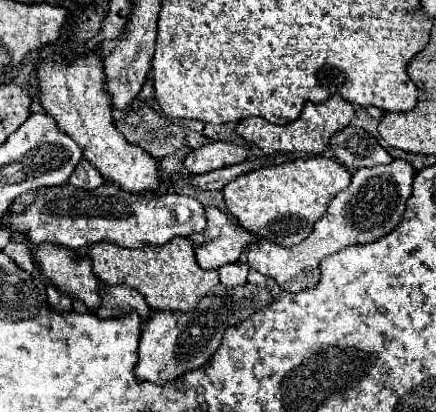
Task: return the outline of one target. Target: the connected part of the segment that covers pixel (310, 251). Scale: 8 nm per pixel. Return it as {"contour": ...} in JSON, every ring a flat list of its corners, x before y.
{"contour":[[393,160,391,164,375,168,359,168,351,178,349,188,345,188,333,198,327,208,327,214,319,218,317,226,313,228,313,234,309,234,305,242,283,248,269,240,257,238,257,244,249,246,247,252,249,266,259,274,273,278,287,292,297,292,313,286,321,258,335,254,351,244,375,242,397,228,403,218,405,204,411,198,413,176,415,170,407,160]]}

